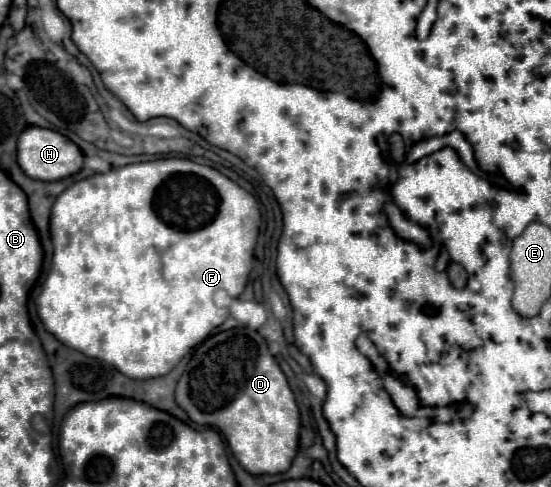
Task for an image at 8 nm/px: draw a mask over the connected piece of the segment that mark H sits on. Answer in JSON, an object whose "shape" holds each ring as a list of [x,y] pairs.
{"shape":[[[28,126],[18,138],[18,164],[24,170],[24,174],[34,180],[54,182],[54,180],[68,178],[68,176],[80,172],[82,162],[84,162],[82,150],[72,140],[62,136],[60,132],[54,132],[48,128],[38,128],[38,126]]]}

